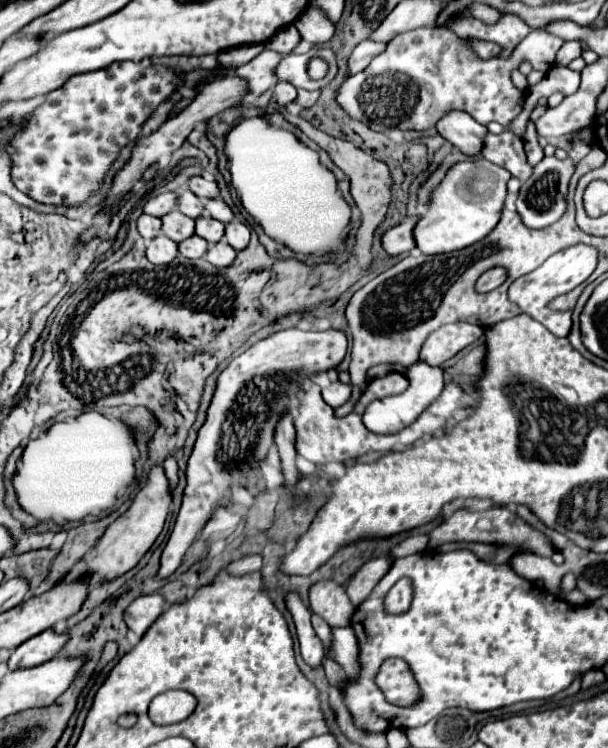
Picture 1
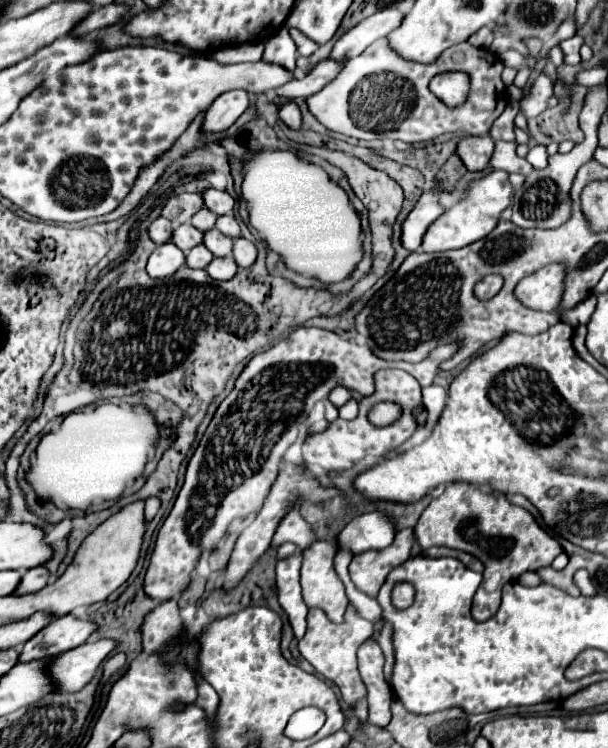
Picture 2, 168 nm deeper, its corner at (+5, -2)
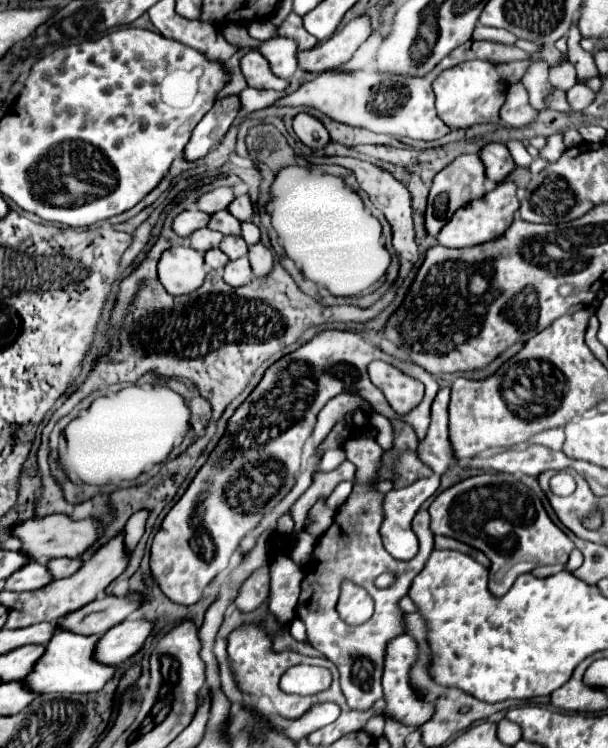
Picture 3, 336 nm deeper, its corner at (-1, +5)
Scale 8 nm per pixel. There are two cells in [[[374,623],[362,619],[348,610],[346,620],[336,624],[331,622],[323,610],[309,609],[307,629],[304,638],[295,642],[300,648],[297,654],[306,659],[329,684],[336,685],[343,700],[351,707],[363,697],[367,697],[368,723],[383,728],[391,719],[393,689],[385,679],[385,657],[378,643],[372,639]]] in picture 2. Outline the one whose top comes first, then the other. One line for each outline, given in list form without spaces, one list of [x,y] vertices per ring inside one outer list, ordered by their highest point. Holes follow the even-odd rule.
[[[318,608],[309,609],[307,616],[307,629],[304,638],[295,642],[300,648],[297,654],[306,659],[316,671],[316,675],[321,676],[329,684],[336,685],[342,694],[343,700],[351,707],[363,697],[367,697],[364,681],[360,676],[357,666],[357,650],[361,644],[369,640],[374,632],[374,623],[362,619],[348,610],[346,620],[336,624],[331,622],[323,610]]]
[[[372,637],[359,646],[357,666],[367,691],[367,722],[383,728],[391,719],[394,695],[391,683],[385,679],[384,654]]]

